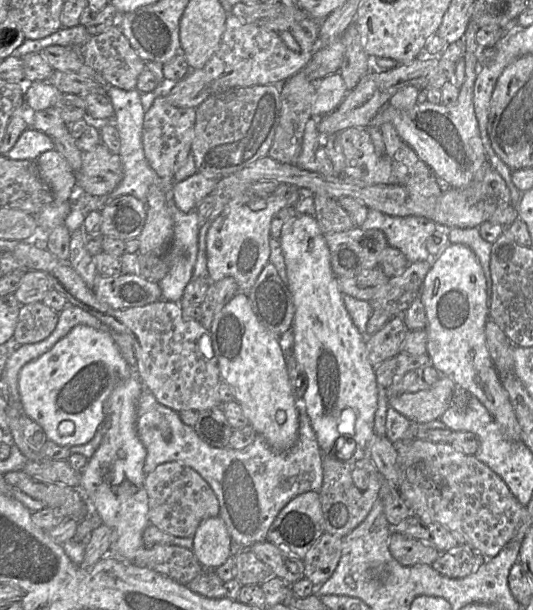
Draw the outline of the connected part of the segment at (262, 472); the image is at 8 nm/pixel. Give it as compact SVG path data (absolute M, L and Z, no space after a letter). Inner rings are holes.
M144 387L138 399L136 416L136 431L146 449L143 471L146 475L158 465L166 462L179 462L194 469L209 484L217 497L220 507L219 516L223 519L233 543L242 549L249 549L257 542L266 541L271 524L288 502L308 491L319 493L322 486L321 449L307 416L303 399L296 400L296 408L299 420L298 438L295 445L288 451L273 450L258 434L253 443L242 450L216 448L202 440L193 427L183 423L178 412L160 404L153 394ZM163 418L169 422L171 428L172 438L170 441L166 441L159 430L159 422Z

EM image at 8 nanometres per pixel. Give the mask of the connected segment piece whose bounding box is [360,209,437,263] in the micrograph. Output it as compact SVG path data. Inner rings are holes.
M369 209L360 228L382 231L388 245L399 249L410 263L429 259L426 242L437 230L435 222L422 216L389 216L373 209Z

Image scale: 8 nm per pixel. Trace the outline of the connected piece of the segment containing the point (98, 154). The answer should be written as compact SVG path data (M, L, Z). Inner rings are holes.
M100 143L94 150L82 152L82 165L75 172L77 193L84 196L107 196L120 183L123 177L123 168L120 155L111 153Z

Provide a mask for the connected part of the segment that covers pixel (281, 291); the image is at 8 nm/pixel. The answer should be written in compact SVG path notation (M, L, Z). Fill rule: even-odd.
M272 263L266 264L247 295L259 322L275 338L281 338L292 327L292 296Z

